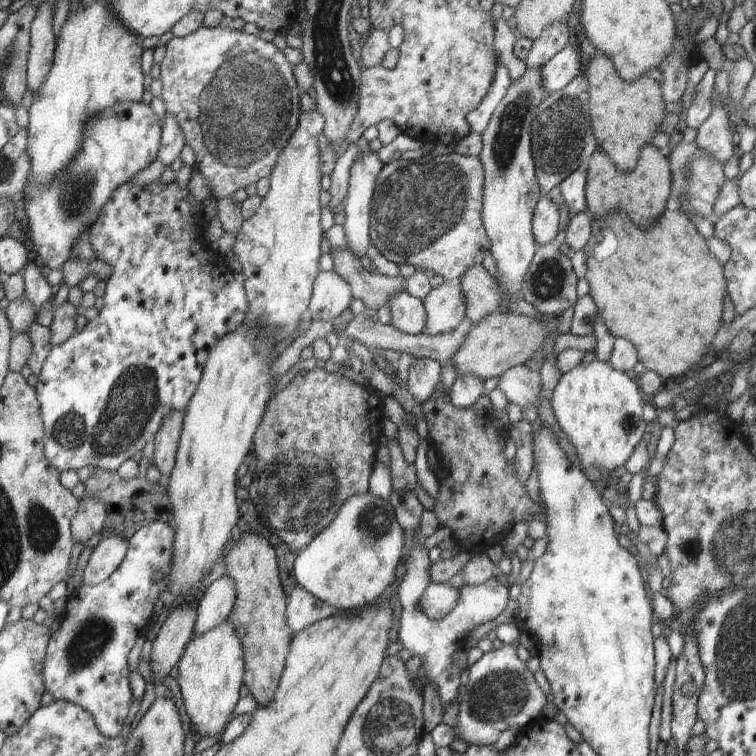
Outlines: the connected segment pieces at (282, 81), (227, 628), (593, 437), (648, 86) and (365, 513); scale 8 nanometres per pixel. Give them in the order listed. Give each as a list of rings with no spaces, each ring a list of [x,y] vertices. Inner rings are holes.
[[[220,24],[217,27],[200,27],[196,32],[185,37],[174,37],[166,45],[166,53],[164,59],[160,63],[160,80],[162,80],[162,93],[160,98],[164,102],[166,112],[172,114],[184,134],[185,144],[192,148],[196,159],[194,168],[200,171],[200,174],[206,178],[210,190],[214,192],[214,196],[218,199],[232,198],[233,194],[246,188],[248,184],[254,184],[263,178],[269,178],[276,162],[278,154],[284,150],[284,146],[288,144],[290,136],[294,134],[298,124],[300,113],[300,98],[302,90],[296,84],[294,74],[292,74],[292,65],[286,60],[284,53],[279,50],[272,41],[260,39],[255,35],[250,35],[245,31],[238,31]]]
[[[224,620],[212,630],[206,630],[187,644],[182,658],[178,660],[177,679],[184,706],[191,724],[202,736],[212,736],[222,740],[222,732],[231,721],[234,706],[240,700],[245,664],[243,650],[234,626]]]
[[[596,359],[588,364],[580,362],[578,366],[562,373],[549,403],[560,428],[572,442],[574,452],[584,468],[604,468],[612,472],[618,466],[624,466],[646,432],[647,422],[643,417],[645,404],[638,385],[625,372],[614,370],[608,362]]]
[[[601,53],[590,60],[585,76],[590,84],[590,122],[598,149],[602,148],[606,152],[618,172],[632,172],[642,147],[650,144],[660,132],[660,124],[666,116],[661,86],[647,75],[634,82],[624,82],[618,76],[614,63]]]
[[[372,492],[356,494],[348,498],[338,510],[336,518],[304,550],[298,552],[292,575],[298,585],[308,590],[318,600],[330,604],[338,611],[355,612],[378,603],[391,592],[396,578],[396,568],[402,562],[402,548],[404,548],[404,530],[398,524],[390,502],[374,496]]]

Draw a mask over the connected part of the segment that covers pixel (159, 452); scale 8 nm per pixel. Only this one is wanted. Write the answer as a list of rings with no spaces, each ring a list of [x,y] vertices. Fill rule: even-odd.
[[[170,410],[162,418],[162,426],[154,436],[154,454],[151,464],[160,474],[170,474],[174,468],[178,440],[182,434],[183,412]]]

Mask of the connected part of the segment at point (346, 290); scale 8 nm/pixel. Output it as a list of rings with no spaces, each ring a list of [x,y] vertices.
[[[320,271],[314,280],[310,298],[310,314],[316,322],[338,321],[339,316],[349,308],[353,296],[350,286],[334,271]]]

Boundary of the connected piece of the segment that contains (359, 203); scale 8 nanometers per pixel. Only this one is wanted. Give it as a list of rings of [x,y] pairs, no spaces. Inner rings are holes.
[[[364,136],[357,140],[356,146],[360,146],[360,152],[358,152],[358,156],[356,156],[356,162],[352,162],[352,168],[350,168],[349,186],[344,203],[346,219],[343,226],[344,232],[346,232],[348,246],[350,246],[352,252],[356,252],[360,258],[371,245],[369,237],[370,203],[372,202],[372,198],[374,198],[376,180],[378,180],[378,175],[382,172],[382,167],[385,164],[380,162],[377,153],[370,149],[369,142]]]

